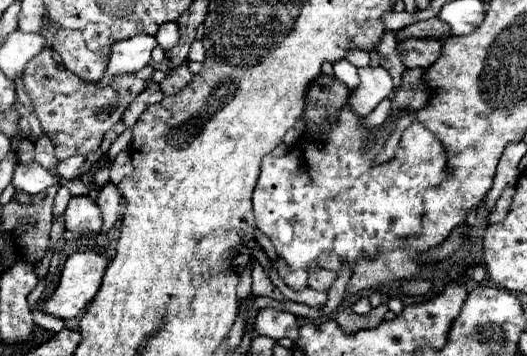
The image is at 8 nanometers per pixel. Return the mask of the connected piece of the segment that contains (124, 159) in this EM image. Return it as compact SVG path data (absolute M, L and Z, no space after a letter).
M123 149L113 161L111 161L111 183L121 183L129 171L133 171L133 165L131 165L131 157L129 157L129 151Z

